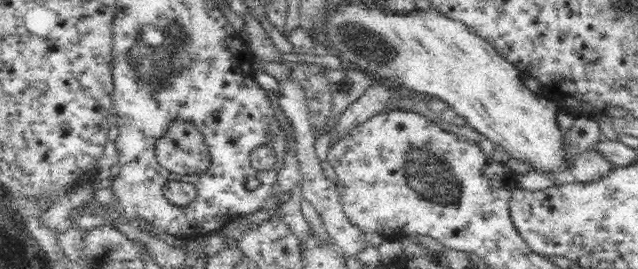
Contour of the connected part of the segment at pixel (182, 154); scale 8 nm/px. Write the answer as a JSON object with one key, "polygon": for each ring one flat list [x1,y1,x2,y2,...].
{"polygon":[[174,124,172,132,157,145,161,164,176,173,202,173,210,165,206,144,194,127]]}

